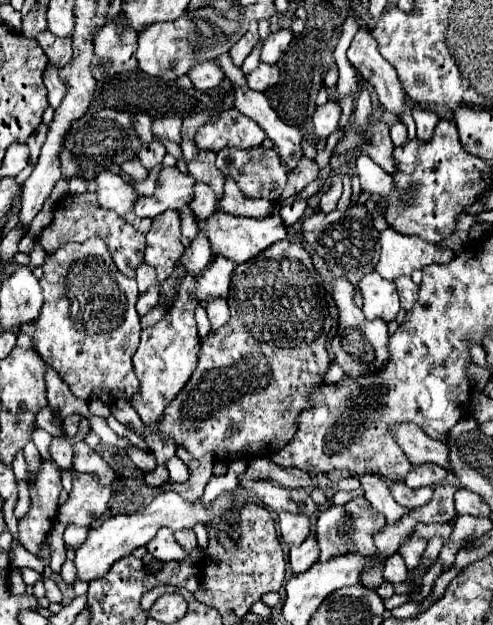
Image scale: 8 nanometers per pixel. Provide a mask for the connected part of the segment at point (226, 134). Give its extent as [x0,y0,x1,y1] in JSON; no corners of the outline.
[194,108,266,150]

